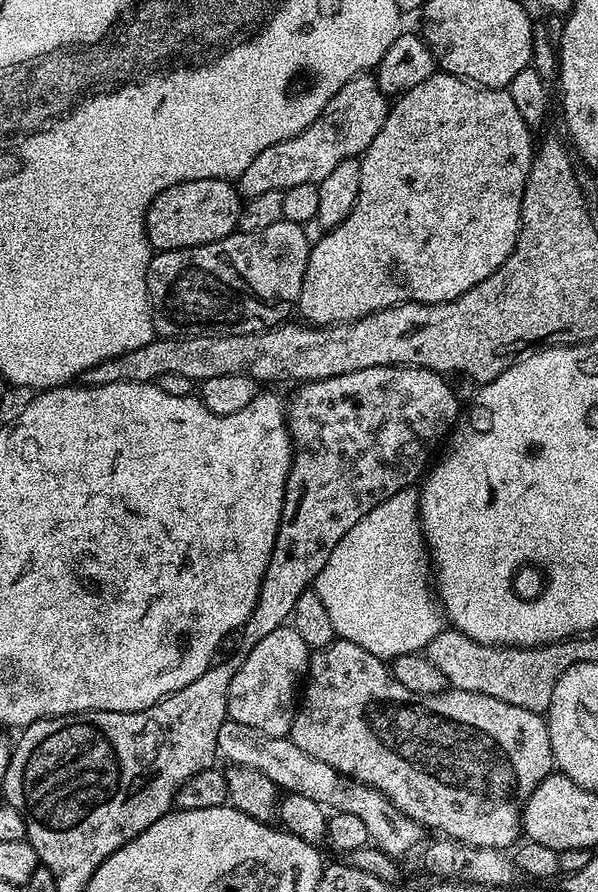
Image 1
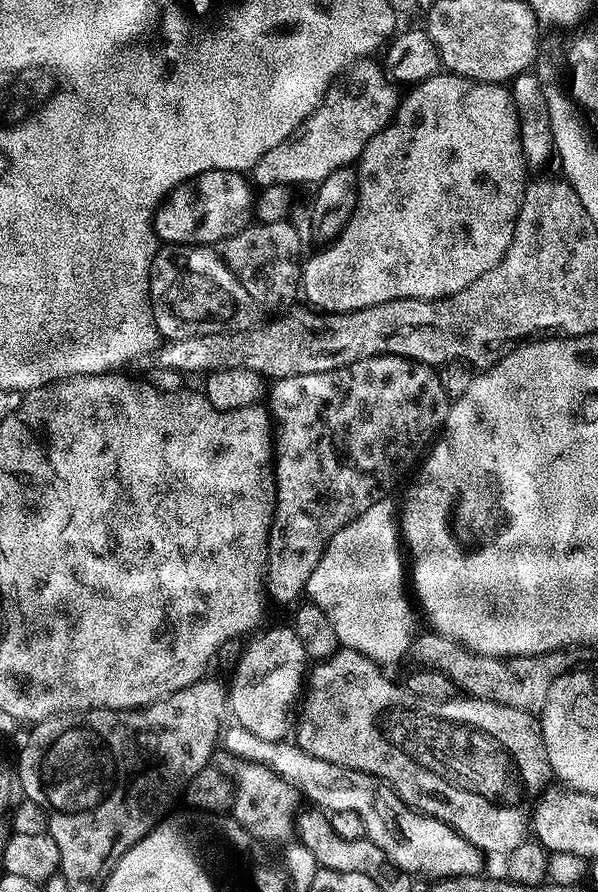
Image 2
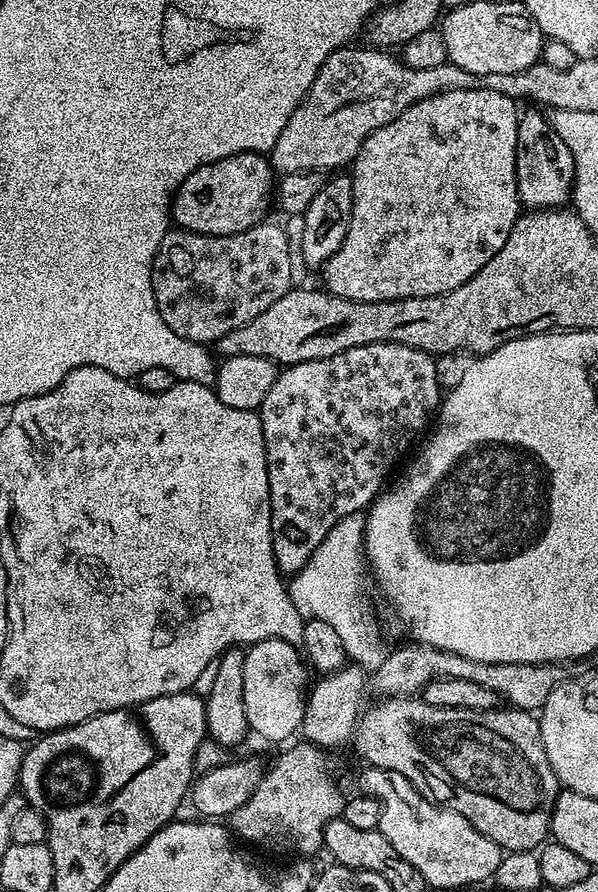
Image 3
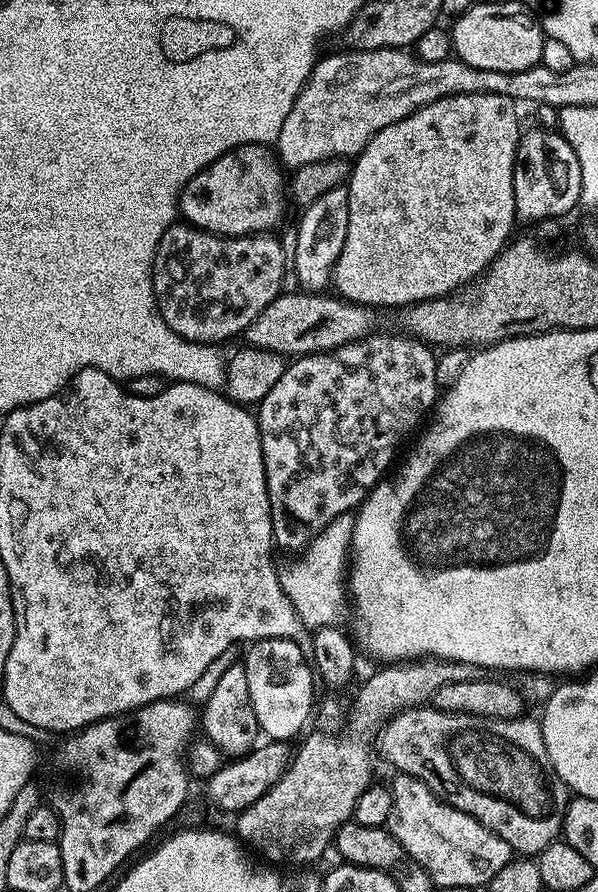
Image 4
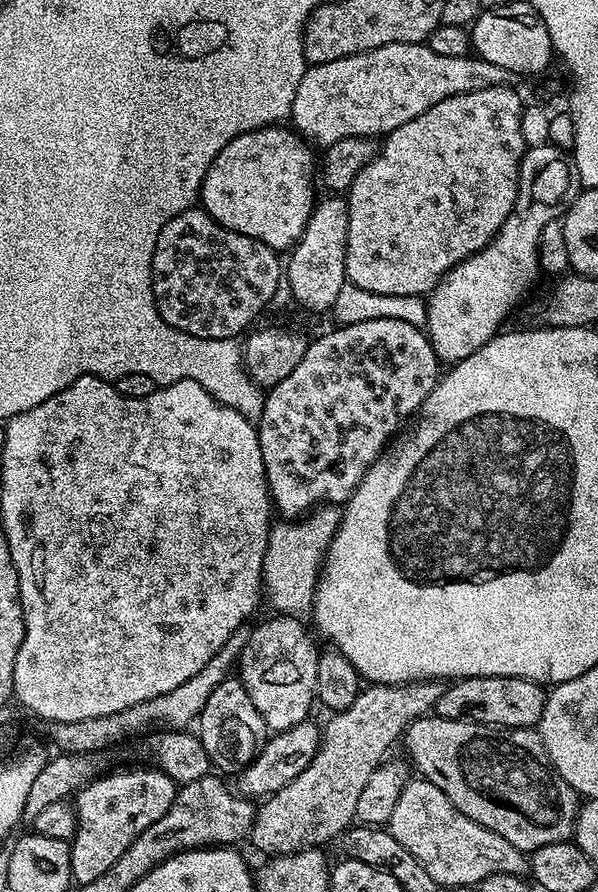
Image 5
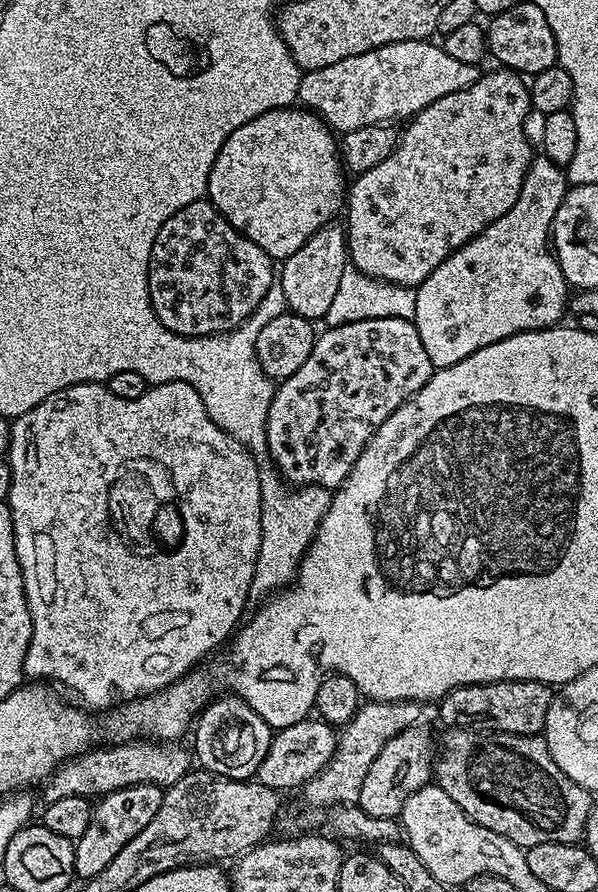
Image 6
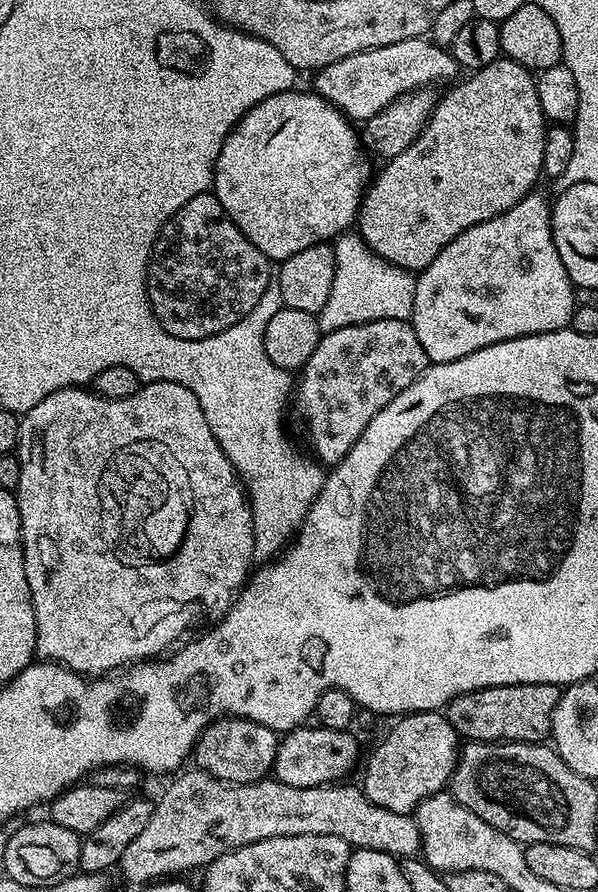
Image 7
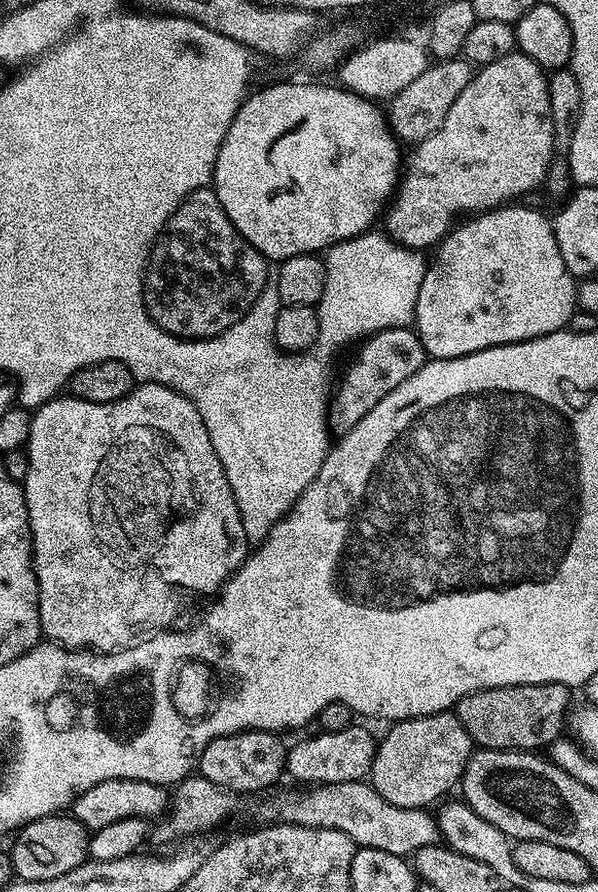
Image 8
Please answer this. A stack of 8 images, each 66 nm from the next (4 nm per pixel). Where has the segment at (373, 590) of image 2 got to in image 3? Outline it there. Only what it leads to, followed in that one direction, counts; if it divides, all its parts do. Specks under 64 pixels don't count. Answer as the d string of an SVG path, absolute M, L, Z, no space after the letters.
M360 514L355 516L347 516L346 518L339 520L339 522L334 526L334 530L330 530L330 534L326 534L324 541L312 551L312 557L308 559L306 566L302 566L302 570L298 573L295 573L295 575L293 575L291 579L287 581L286 587L288 589L288 593L290 594L290 598L294 602L294 606L298 606L298 614L302 614L305 621L317 620L318 622L327 622L329 626L334 626L334 630L337 632L338 638L342 638L342 646L346 650L348 660L351 661L353 665L359 666L365 670L375 670L379 668L382 661L386 659L386 647L384 648L383 642L380 641L380 628L378 625L376 625L375 614L372 612L367 612L367 610L364 609L364 572L366 576L366 557L364 554L364 521L365 517Z

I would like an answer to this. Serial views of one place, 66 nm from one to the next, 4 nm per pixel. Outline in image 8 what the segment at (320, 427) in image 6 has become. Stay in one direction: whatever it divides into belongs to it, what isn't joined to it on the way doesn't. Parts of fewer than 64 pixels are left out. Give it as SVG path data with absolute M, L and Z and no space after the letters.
M411 327L376 332L359 341L356 350L344 377L341 380L339 377L330 400L328 427L336 434L349 432L358 426L358 422L362 422L362 418L366 418L366 414L370 414L370 410L374 410L374 406L378 406L378 402L382 402L382 398L394 390L394 386L402 386L410 374L414 374L426 363L422 342Z

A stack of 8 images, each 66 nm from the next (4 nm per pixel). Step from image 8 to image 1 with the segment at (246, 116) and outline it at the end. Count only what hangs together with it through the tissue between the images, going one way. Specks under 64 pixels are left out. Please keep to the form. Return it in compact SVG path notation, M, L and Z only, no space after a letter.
M214 176L187 180L162 190L148 207L144 229L153 249L169 252L175 248L193 248L218 242L240 226L242 197L231 179Z

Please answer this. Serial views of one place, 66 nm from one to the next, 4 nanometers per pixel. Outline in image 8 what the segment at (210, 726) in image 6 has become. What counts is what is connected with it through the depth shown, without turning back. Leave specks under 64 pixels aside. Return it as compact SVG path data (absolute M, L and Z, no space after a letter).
M235 732L214 738L206 750L202 750L198 765L199 775L205 776L214 786L222 786L227 792L256 792L264 794L275 789L276 783L286 772L288 748L275 732Z

